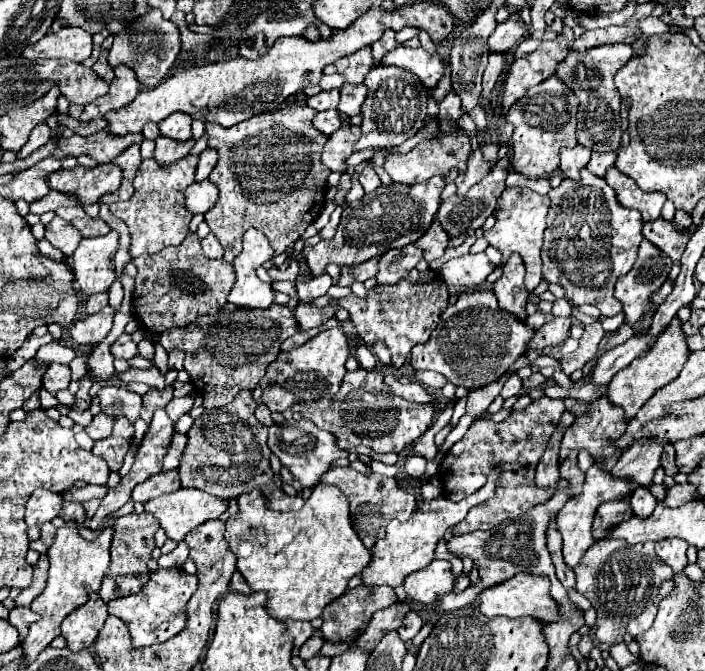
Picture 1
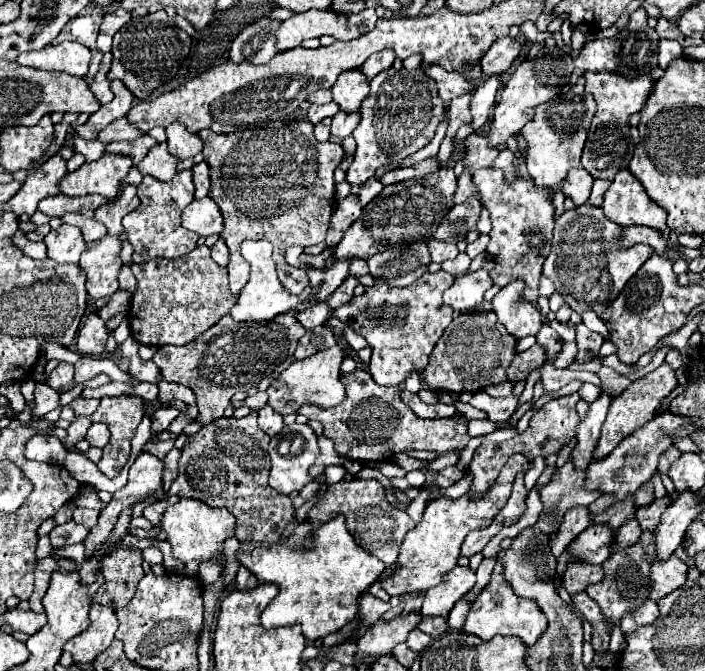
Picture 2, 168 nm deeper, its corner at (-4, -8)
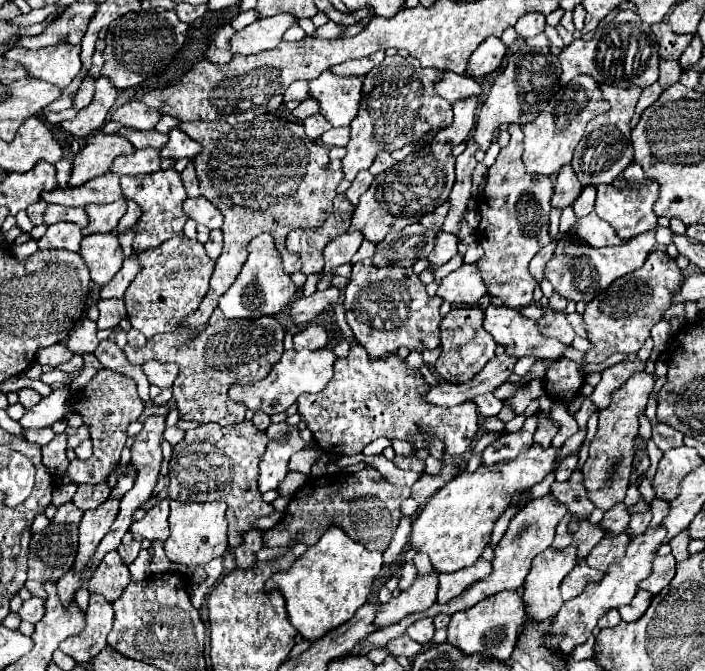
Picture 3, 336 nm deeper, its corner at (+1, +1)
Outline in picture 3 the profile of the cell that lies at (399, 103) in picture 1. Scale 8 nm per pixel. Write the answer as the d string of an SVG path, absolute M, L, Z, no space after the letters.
M385 57L383 63L379 63L375 69L371 69L365 79L363 79L363 93L359 101L359 111L357 117L351 121L351 141L347 145L347 155L343 157L343 175L347 181L353 181L355 175L363 169L369 169L375 157L381 151L395 151L401 149L403 145L423 137L431 129L437 127L449 127L453 121L453 111L451 103L447 103L443 97L439 97L433 89L433 83L441 77L441 71L437 69L423 69L415 57Z

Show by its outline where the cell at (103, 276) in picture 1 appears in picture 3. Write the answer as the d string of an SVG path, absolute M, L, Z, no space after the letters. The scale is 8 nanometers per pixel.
M93 233L81 241L81 257L91 273L91 281L107 285L121 269L123 251L115 233Z

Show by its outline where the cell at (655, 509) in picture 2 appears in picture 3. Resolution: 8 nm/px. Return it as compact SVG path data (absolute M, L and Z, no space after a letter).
M617 503L615 507L611 507L611 509L605 513L605 517L601 519L601 523L605 525L605 529L607 529L609 533L621 533L621 531L627 529L629 519L631 519L631 515L629 515L627 505L625 505L625 503Z

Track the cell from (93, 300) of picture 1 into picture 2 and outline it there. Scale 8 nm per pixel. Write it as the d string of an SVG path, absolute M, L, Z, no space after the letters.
M118 290L118 292L108 300L108 304L98 312L98 316L100 316L102 320L110 320L112 316L116 316L116 314L120 314L120 312L126 312L128 306L130 306L130 292Z

